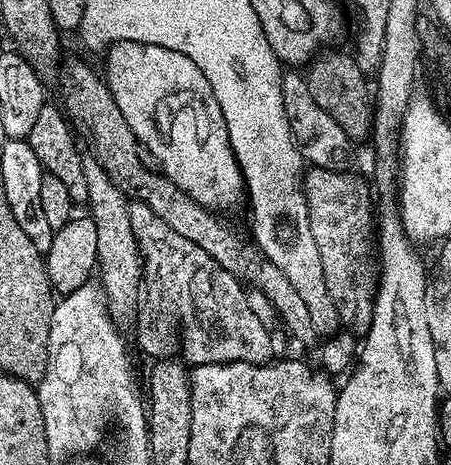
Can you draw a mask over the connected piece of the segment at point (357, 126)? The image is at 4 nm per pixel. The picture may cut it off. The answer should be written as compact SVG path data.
M323 50L318 53L317 58L312 59L306 65L305 77L309 86L309 91L313 94L313 99L322 110L330 115L341 126L351 142L363 140L372 135L373 132L373 92L367 84L368 77L363 76L361 70L358 69L354 55L350 51L347 52L331 52L335 50Z

